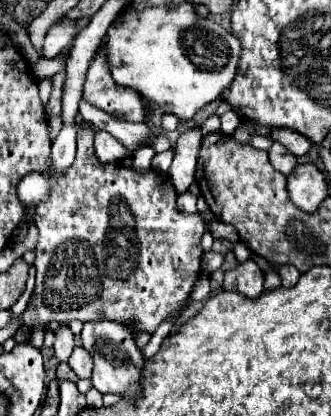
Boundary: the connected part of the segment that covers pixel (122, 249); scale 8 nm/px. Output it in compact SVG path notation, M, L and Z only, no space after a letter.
M78 130L74 164L60 178L52 178L48 200L40 202L34 212L34 222L40 230L34 262L36 288L32 302L22 312L24 326L34 328L30 336L32 346L42 348L46 322L90 322L100 318L132 324L152 334L172 310L186 304L190 290L200 276L204 252L200 238L206 232L206 224L198 212L180 212L176 198L178 192L166 174L156 174L150 168L138 172L134 166L126 168L120 162L102 164L94 154L94 130Z

